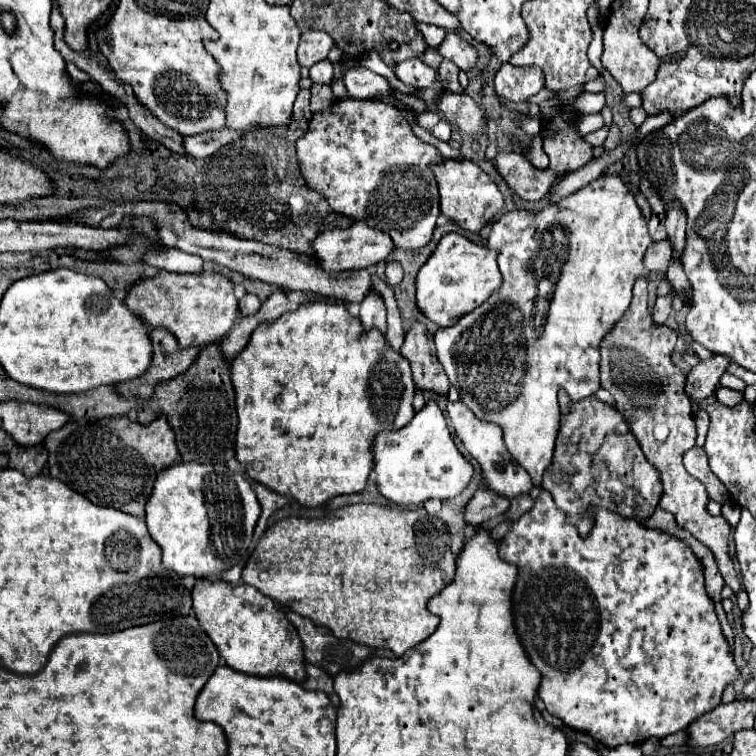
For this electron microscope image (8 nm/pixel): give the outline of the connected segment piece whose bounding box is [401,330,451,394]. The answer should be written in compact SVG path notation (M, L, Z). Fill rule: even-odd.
M409 330L405 336L405 344L401 346L401 354L411 364L417 388L447 394L451 384L437 360L433 336L427 330Z

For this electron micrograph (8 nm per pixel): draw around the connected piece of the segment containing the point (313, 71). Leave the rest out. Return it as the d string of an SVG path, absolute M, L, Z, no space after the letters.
M321 60L309 68L309 78L315 84L329 84L333 80L333 64L329 60Z

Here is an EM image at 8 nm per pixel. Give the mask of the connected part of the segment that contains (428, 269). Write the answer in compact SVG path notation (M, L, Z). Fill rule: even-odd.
M449 232L441 238L435 252L417 274L417 304L435 324L453 326L461 316L481 306L493 292L497 292L501 282L503 276L495 250L475 244L457 232Z

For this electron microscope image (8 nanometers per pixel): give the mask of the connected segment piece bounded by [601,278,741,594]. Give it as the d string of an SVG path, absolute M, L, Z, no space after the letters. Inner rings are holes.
M639 278L637 286L633 288L633 302L629 310L601 342L601 386L611 392L615 398L615 410L623 414L647 462L653 464L661 474L663 494L659 498L659 508L671 512L681 528L713 550L725 584L737 594L741 584L729 556L731 526L723 516L711 516L707 512L709 494L705 486L687 474L683 466L683 454L695 446L697 426L691 412L691 398L685 392L687 376L671 362L675 342L675 330L653 322L647 308L647 280Z

